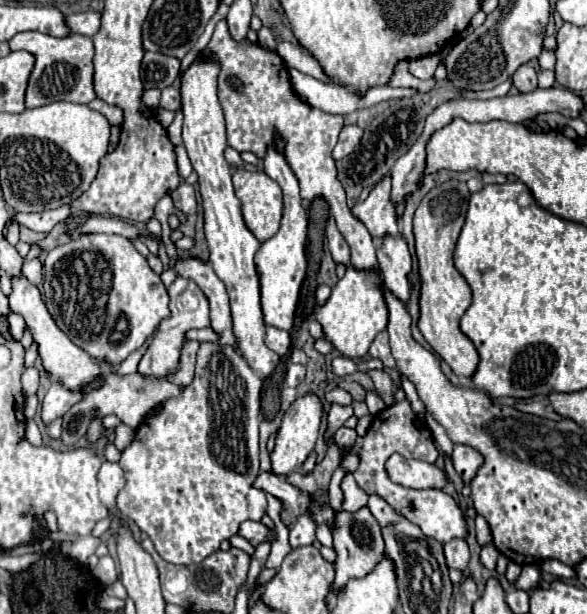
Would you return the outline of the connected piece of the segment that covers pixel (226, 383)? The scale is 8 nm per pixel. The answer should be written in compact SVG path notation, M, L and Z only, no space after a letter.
M203 342L201 350L197 352L197 378L185 388L185 394L181 394L177 398L169 398L169 402L163 402L159 412L153 414L151 418L147 418L137 428L135 440L131 442L131 446L121 452L119 466L125 472L127 484L117 496L117 506L123 512L123 516L133 520L143 532L147 532L147 536L155 544L155 550L159 552L159 556L165 562L183 564L183 566L199 564L207 556L217 552L219 544L223 540L229 540L233 534L237 534L237 526L243 520L261 520L261 516L265 514L265 502L267 502L265 494L261 494L261 490L253 490L253 486L251 486L253 478L257 476L257 470L259 470L259 404L261 404L259 392L261 392L261 380L253 374L249 364L231 346L217 346L215 342Z

